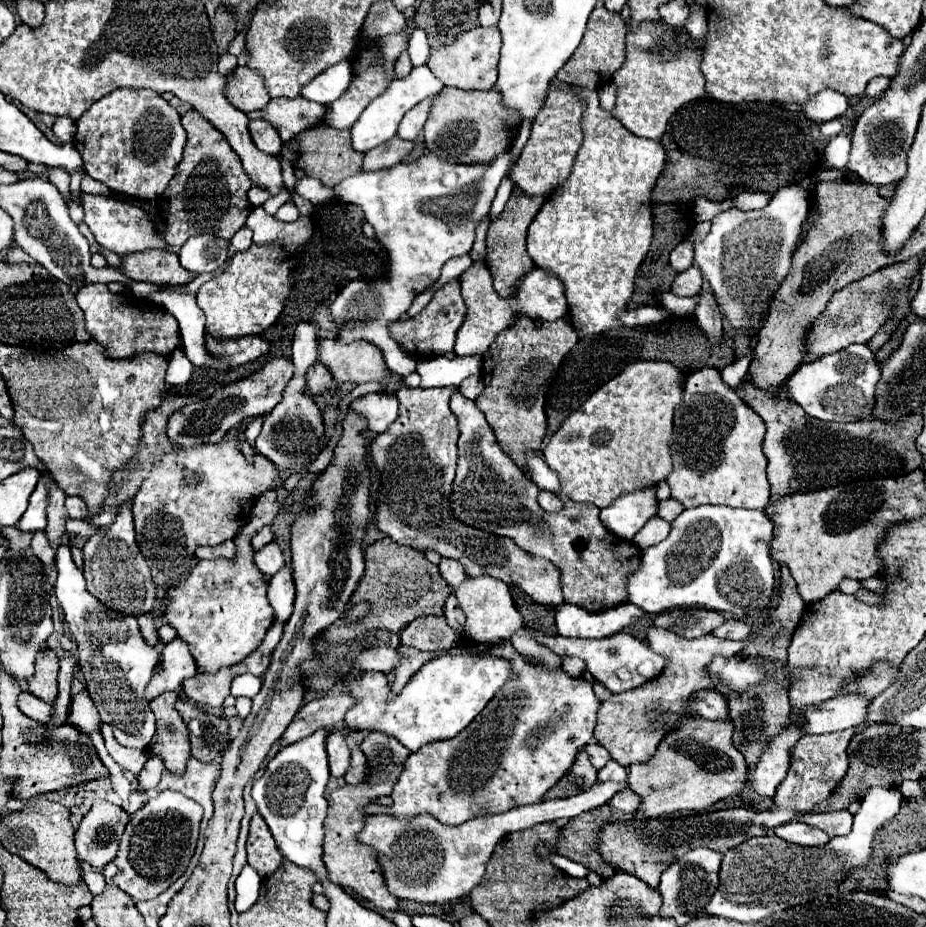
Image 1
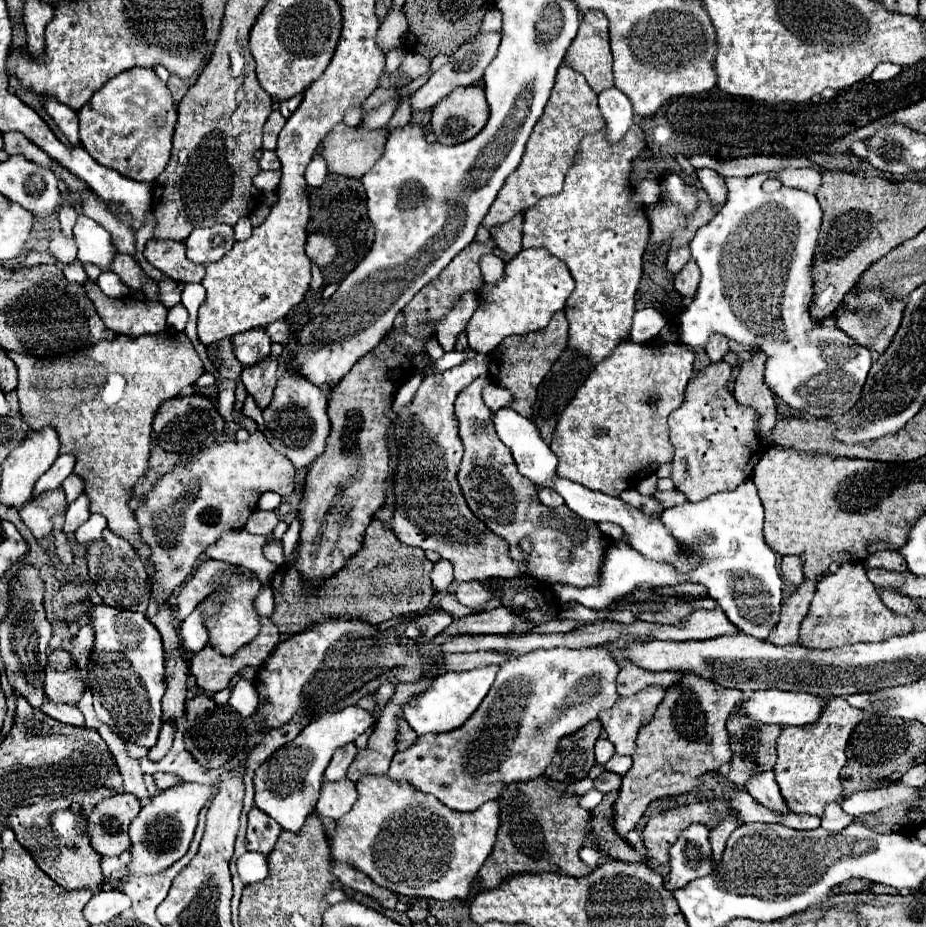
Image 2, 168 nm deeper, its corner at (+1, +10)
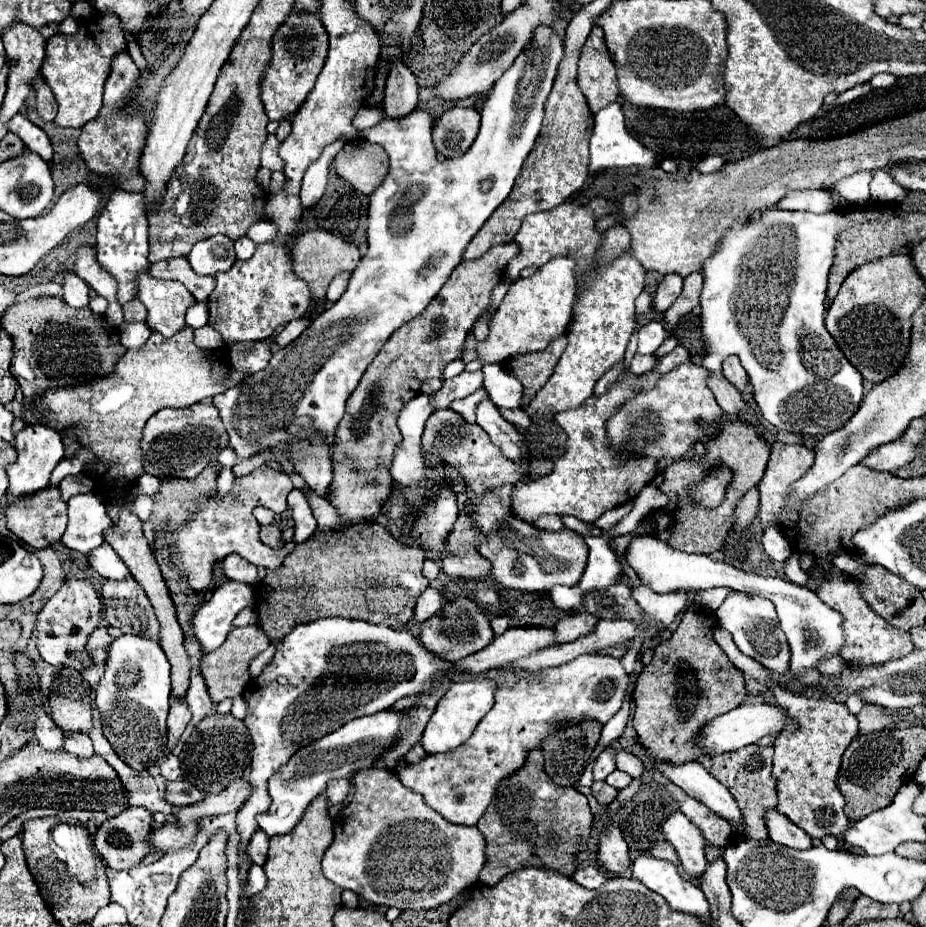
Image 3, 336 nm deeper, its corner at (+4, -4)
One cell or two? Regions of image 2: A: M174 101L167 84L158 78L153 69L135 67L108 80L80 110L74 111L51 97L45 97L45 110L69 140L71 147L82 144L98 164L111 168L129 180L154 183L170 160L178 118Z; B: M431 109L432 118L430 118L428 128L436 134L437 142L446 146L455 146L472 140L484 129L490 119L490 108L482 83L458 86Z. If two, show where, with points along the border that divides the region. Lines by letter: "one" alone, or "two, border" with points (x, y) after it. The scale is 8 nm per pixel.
A: two, border (77, 111), (78, 138), (81, 143)
B: one

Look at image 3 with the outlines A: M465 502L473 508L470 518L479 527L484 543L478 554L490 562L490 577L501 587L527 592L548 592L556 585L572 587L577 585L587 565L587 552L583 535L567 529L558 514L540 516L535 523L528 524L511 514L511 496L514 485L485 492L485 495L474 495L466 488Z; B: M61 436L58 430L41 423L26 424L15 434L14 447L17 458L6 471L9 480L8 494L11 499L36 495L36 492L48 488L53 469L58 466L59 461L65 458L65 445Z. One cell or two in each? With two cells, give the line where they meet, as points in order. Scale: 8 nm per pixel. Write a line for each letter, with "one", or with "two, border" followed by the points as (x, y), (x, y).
A: two, border (532, 525), (549, 531), (564, 528)
B: one

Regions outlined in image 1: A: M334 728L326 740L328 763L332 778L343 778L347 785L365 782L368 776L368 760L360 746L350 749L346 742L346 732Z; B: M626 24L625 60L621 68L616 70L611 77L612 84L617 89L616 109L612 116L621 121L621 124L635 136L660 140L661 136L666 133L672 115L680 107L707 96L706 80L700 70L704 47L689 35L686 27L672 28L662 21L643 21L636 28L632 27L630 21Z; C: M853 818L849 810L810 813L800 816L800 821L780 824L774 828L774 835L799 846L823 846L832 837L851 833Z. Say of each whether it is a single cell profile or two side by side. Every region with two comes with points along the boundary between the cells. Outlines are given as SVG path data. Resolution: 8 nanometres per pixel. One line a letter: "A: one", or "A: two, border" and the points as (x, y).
A: two, border (352, 749), (350, 763), (344, 776)
B: one
C: two, border (799, 821), (818, 827), (831, 837)

